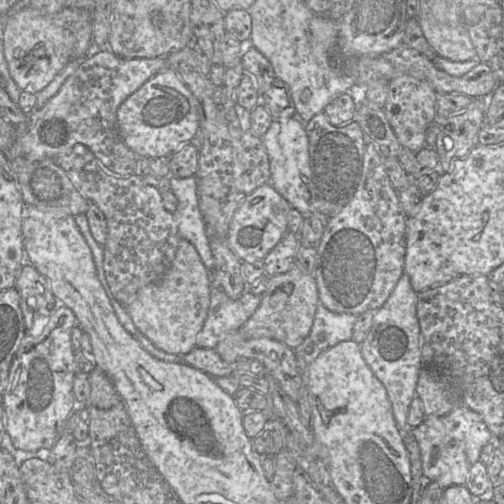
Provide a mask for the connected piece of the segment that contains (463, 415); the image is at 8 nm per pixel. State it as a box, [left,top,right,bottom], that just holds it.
[411,404,493,490]

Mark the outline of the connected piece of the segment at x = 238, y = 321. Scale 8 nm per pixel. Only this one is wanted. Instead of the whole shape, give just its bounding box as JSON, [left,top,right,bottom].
[196,286,261,349]

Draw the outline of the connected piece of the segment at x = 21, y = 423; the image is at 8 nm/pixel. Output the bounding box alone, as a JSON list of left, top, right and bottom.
[2,305,78,450]

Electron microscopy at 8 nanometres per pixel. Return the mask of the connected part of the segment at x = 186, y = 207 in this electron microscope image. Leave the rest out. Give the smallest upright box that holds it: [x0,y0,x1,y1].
[170,176,214,271]

